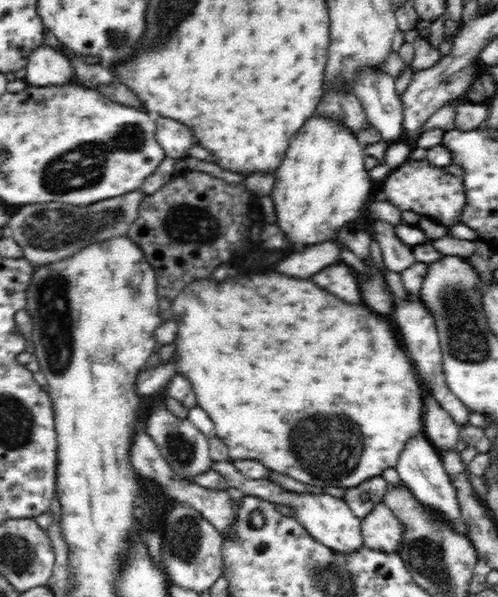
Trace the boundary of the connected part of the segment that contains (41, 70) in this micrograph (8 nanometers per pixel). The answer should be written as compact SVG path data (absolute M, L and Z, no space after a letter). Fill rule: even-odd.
M43 44L42 48L31 53L24 68L24 81L34 87L69 84L76 75L71 62L53 44Z

